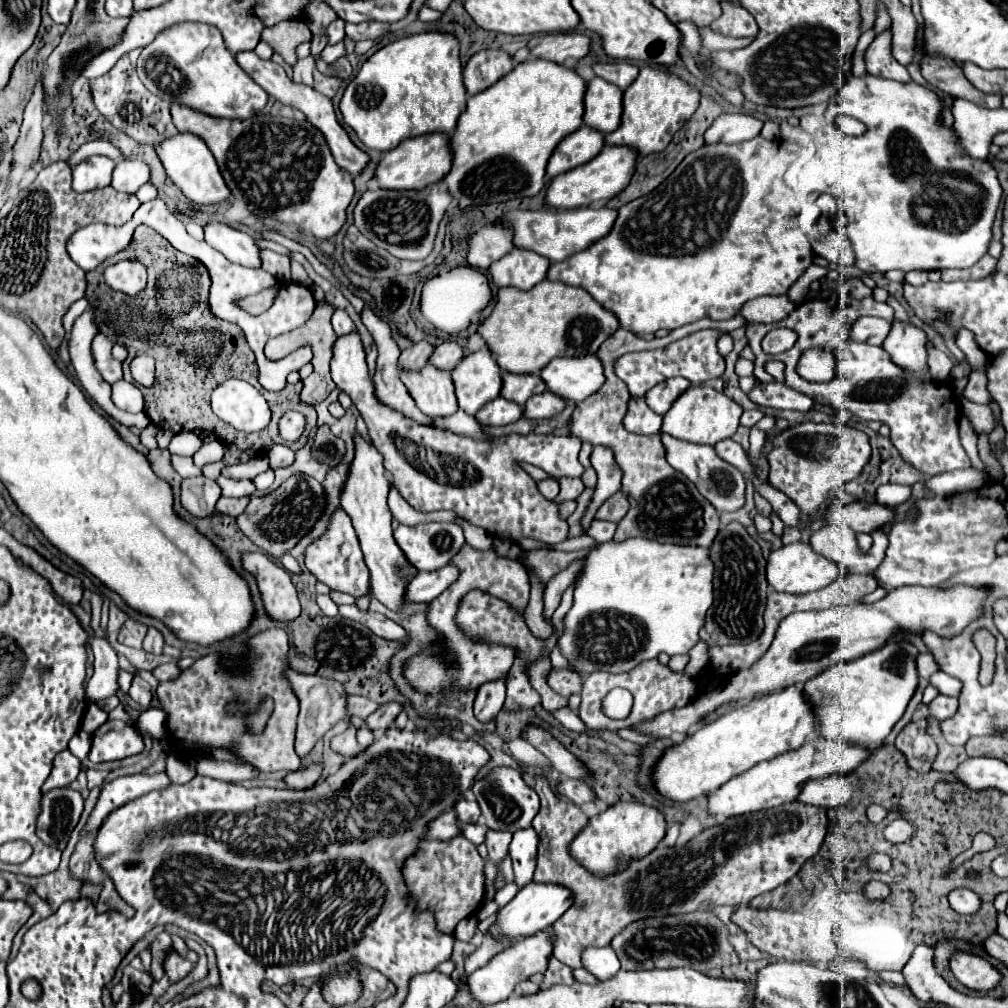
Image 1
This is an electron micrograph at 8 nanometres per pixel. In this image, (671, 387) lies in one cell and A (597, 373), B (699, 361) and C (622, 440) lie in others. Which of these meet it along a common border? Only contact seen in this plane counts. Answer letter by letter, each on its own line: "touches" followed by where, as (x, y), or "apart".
A: apart
B: touches (667, 379)
C: apart

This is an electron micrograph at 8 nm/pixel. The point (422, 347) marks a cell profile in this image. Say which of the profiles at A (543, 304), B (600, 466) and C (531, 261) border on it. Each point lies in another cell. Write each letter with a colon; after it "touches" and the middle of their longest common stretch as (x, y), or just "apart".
A: apart
B: apart
C: apart

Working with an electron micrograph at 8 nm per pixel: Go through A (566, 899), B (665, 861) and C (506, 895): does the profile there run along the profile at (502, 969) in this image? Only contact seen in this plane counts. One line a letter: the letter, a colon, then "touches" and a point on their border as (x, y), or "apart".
A: touches (532, 934)
B: touches (554, 940)
C: apart

